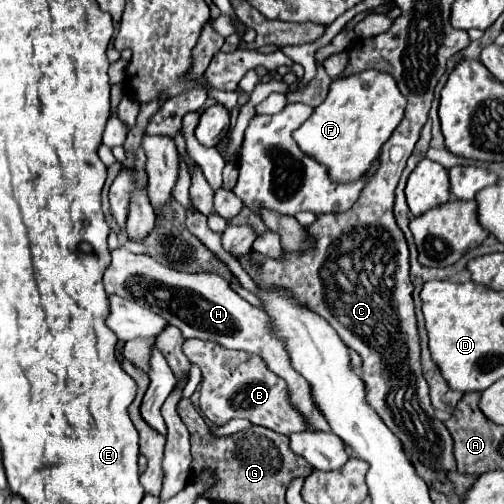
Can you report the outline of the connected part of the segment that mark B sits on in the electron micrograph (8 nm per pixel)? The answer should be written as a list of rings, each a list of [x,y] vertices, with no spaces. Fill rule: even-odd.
[[[186,339],[184,341],[186,357],[200,367],[202,383],[200,383],[200,409],[206,419],[214,425],[224,425],[230,419],[244,417],[254,425],[268,427],[272,431],[292,435],[306,431],[306,423],[302,415],[288,401],[286,381],[268,369],[264,359],[258,355],[250,355],[244,351],[230,351],[212,341],[202,339]]]

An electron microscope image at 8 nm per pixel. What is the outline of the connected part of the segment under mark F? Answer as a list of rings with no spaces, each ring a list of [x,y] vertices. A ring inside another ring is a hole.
[[[370,69],[334,79],[326,101],[314,109],[292,137],[304,155],[316,159],[316,163],[328,169],[328,177],[334,183],[352,183],[362,179],[378,159],[382,145],[404,119],[404,109],[406,97],[398,91],[392,75]]]

